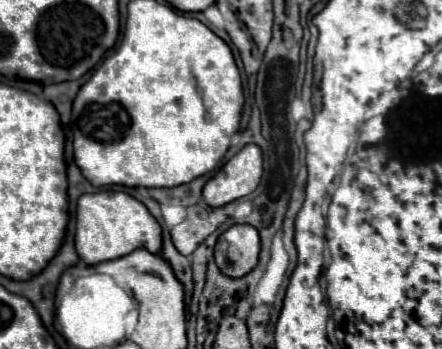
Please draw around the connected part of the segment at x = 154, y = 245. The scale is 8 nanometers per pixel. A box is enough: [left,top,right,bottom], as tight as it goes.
[76,191,162,265]

